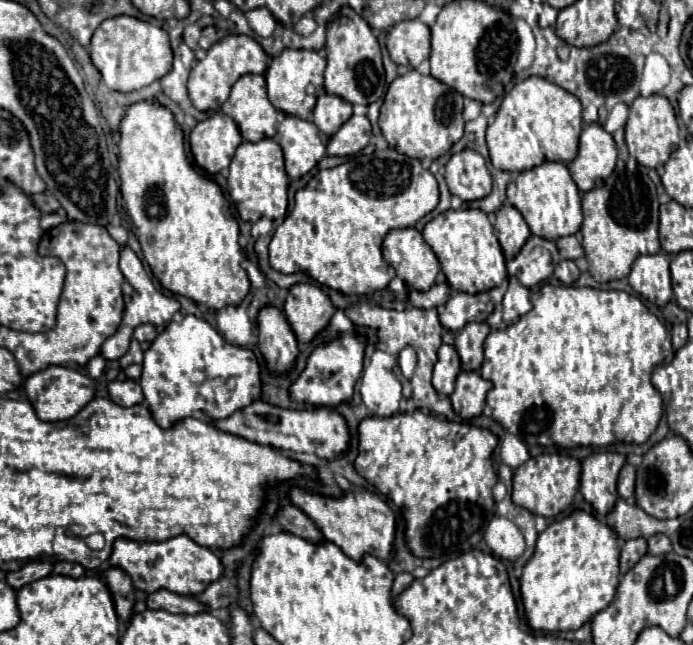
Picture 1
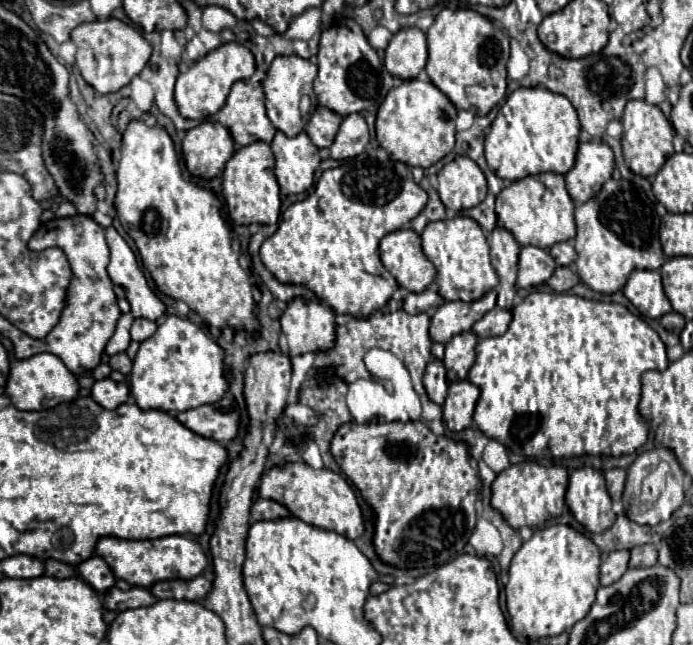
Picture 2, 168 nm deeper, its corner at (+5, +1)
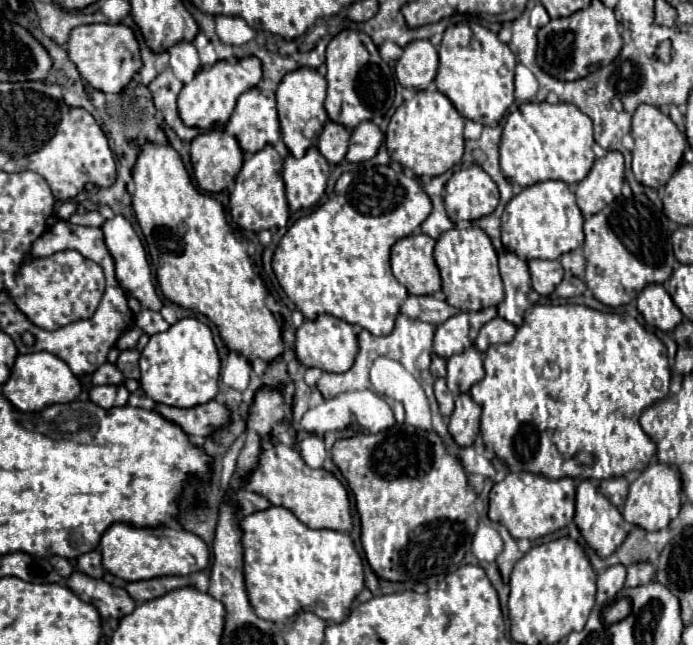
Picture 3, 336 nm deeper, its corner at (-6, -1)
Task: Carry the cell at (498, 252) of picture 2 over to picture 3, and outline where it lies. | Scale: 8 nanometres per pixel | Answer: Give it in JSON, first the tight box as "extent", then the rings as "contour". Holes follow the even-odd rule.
{"extent":[497,251,539,327],"contour":[[[503,251],[499,257],[499,271],[505,285],[505,301],[497,307],[499,317],[519,327],[523,323],[525,309],[535,305],[539,299],[539,295],[531,287],[527,261],[511,251]]]}

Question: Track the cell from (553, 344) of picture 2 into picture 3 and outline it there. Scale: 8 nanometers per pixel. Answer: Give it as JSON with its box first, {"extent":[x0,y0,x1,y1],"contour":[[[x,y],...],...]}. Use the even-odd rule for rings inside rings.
{"extent":[469,303,671,479],"contour":[[[535,303],[525,311],[525,323],[517,329],[517,335],[511,343],[491,345],[487,349],[487,353],[485,353],[485,377],[471,387],[469,395],[473,397],[473,401],[477,401],[483,407],[481,435],[483,435],[485,447],[493,449],[495,455],[499,459],[503,459],[511,471],[531,471],[531,473],[539,473],[539,475],[545,475],[551,479],[559,479],[559,477],[607,479],[607,477],[619,477],[619,475],[625,475],[629,471],[643,469],[649,463],[649,459],[653,457],[653,453],[657,451],[657,445],[641,429],[639,415],[643,413],[643,409],[647,409],[655,401],[667,397],[667,393],[669,393],[671,365],[667,359],[667,347],[663,345],[663,341],[655,333],[647,331],[637,319],[627,315],[627,321],[619,323],[619,327],[609,327],[609,317],[617,317],[617,315],[601,313],[601,311],[589,309],[585,305],[539,305],[539,303]],[[551,367],[559,367],[555,377],[547,377],[547,369],[551,369]]]}

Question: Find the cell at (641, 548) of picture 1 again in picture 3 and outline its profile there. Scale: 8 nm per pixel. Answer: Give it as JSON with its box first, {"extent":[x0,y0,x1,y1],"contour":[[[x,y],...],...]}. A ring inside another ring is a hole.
{"extent":[597,563,627,603],"contour":[[[621,563],[601,571],[597,577],[597,603],[613,599],[625,587],[625,577],[627,577],[627,567]]]}

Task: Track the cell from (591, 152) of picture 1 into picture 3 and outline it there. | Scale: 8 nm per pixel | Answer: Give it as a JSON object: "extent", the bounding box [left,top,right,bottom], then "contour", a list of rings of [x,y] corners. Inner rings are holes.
{"extent":[575,151,623,215],"contour":[[[609,151],[605,157],[595,159],[589,175],[577,183],[575,195],[583,215],[599,213],[615,197],[621,195],[623,185],[623,155]]]}

